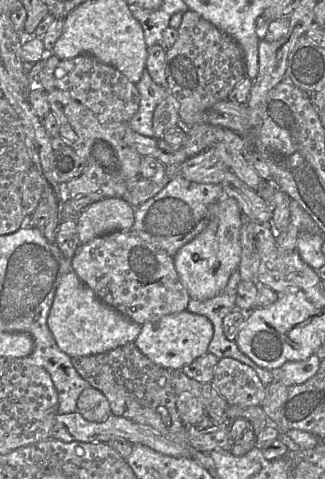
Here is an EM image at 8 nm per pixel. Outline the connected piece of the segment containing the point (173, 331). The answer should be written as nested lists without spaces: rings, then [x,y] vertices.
[[[184,310],[142,324],[134,344],[156,365],[167,370],[181,370],[208,352],[213,332],[213,324],[206,316]]]

